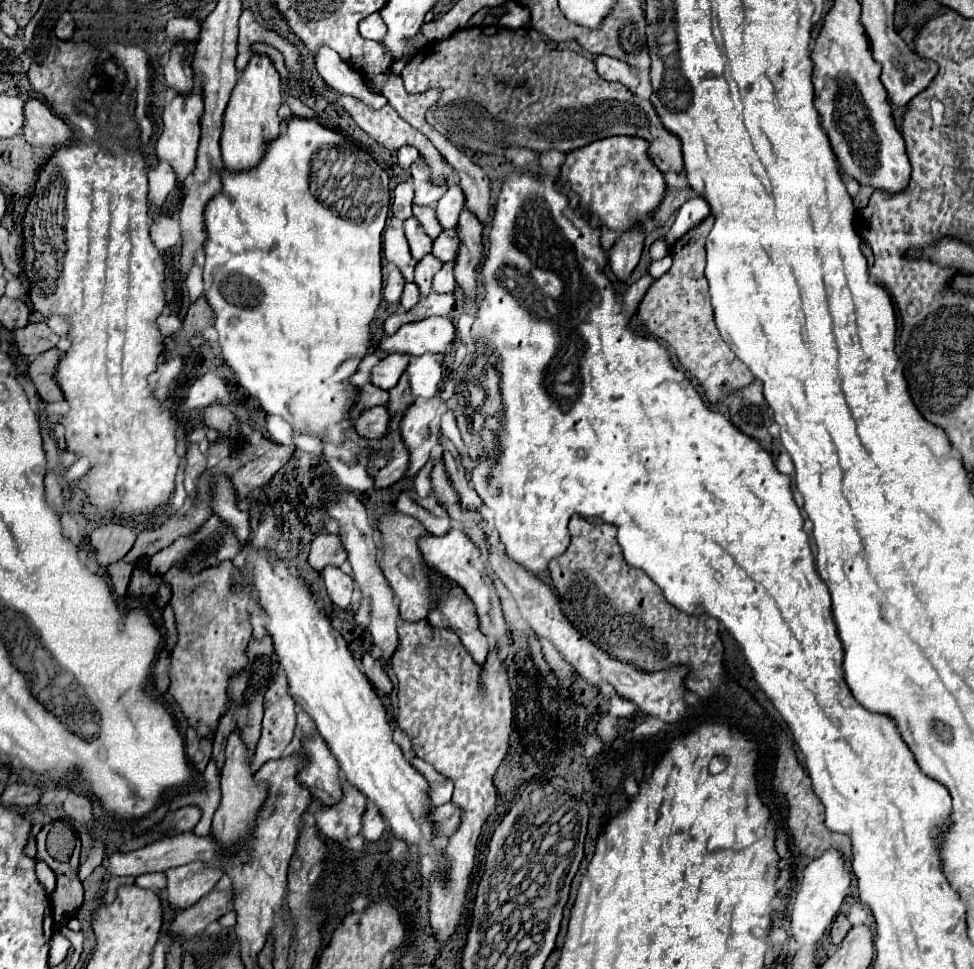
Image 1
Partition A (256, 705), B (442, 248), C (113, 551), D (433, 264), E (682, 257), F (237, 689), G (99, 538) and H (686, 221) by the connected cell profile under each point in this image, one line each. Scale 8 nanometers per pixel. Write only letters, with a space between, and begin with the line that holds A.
A F
B
C G
D
E
H

